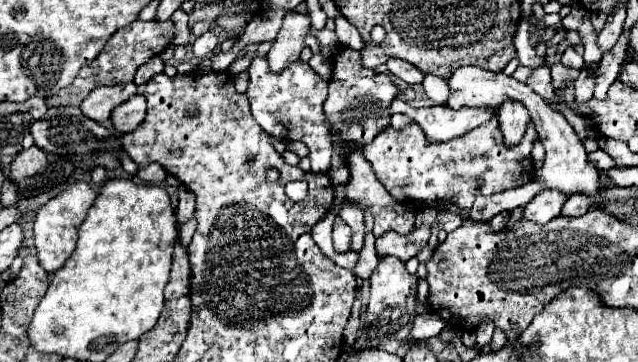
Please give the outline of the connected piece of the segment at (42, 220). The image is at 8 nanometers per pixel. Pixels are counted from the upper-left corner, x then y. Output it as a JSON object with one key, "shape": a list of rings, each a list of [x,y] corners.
{"shape":[[[76,181],[66,191],[62,191],[58,197],[50,199],[48,203],[44,203],[38,209],[38,213],[34,217],[34,247],[38,251],[40,265],[48,273],[60,269],[74,253],[76,241],[78,241],[78,227],[86,219],[86,213],[90,209],[90,205],[94,203],[94,199],[96,199],[94,189],[84,181]]]}

